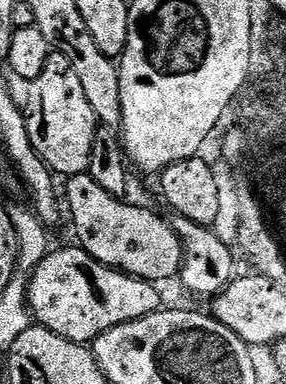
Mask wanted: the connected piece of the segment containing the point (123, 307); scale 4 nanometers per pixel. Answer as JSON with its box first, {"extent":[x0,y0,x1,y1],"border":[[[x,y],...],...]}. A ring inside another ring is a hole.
{"extent":[26,246,163,344],"border":[[[81,246],[62,247],[51,250],[36,265],[36,269],[29,272],[30,288],[26,302],[30,314],[36,320],[37,326],[52,329],[60,337],[73,343],[93,344],[95,339],[112,329],[116,325],[124,325],[133,319],[151,315],[153,311],[163,306],[162,295],[157,291],[155,284],[148,279],[136,279],[132,275],[125,275],[123,271],[115,271],[113,267],[105,267],[100,261],[92,258]]]}

